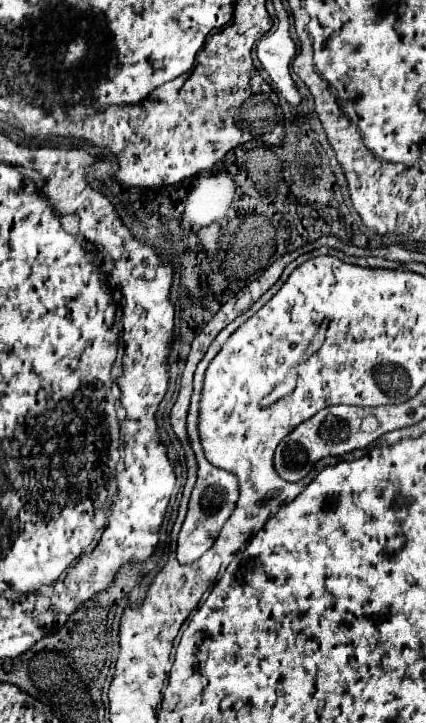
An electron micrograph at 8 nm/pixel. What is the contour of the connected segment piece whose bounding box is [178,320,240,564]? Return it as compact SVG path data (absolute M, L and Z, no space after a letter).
M238 320L230 322L218 336L216 340L210 344L206 356L202 358L202 362L198 364L196 368L196 374L194 374L194 392L192 392L192 400L190 400L190 410L188 410L188 416L186 416L186 430L188 430L188 440L190 440L190 446L196 454L196 462L198 462L198 480L196 480L196 486L192 490L192 496L190 496L190 504L188 504L188 514L186 514L186 520L182 524L182 530L180 530L180 536L178 536L178 562L180 564L188 564L188 562L194 562L198 560L216 540L218 532L222 530L224 522L230 518L234 506L236 506L236 500L238 500L238 480L234 474L222 470L222 468L216 468L212 466L206 458L204 458L204 452L202 452L202 446L200 446L200 440L198 440L198 432L196 432L196 414L198 414L198 398L200 398L200 388L202 388L202 380L204 380L204 372L210 364L210 360L216 356L216 352L224 346L224 342L228 340L228 336L240 326Z

